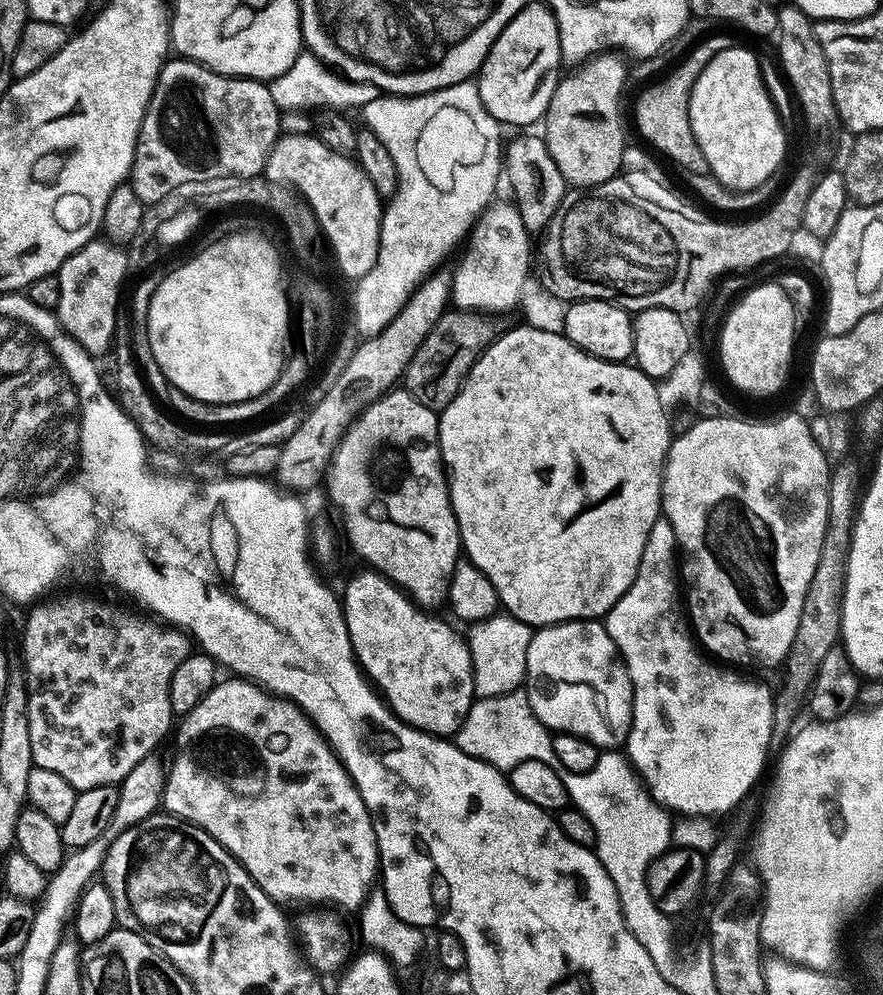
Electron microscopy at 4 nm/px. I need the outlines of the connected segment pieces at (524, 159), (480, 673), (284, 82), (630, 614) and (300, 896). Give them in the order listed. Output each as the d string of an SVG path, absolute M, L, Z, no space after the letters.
M516 134L509 144L507 141L502 152L502 172L506 177L506 184L508 180L512 187L511 199L522 222L528 227L529 233L540 234L550 222L550 218L554 218L554 210L558 210L564 197L566 183L544 143L543 135L524 135L528 134Z
M497 614L471 625L467 631L466 639L472 655L472 669L476 671L477 689L493 696L517 691L525 683L526 650L530 650L533 625L524 624L507 614Z
M302 52L286 74L269 83L269 88L275 104L284 112L314 108L328 108L324 110L330 112L351 112L354 108L363 109L367 102L372 102L382 95L380 88L373 83L358 83L343 77L309 52Z
M661 518L654 522L646 538L646 550L642 550L638 574L634 582L630 582L630 590L618 598L602 623L610 638L614 638L614 646L630 674L632 729L626 741L626 759L639 776L640 783L669 813L684 818L717 818L730 813L756 788L756 779L764 772L764 759L770 753L772 742L774 692L756 680L739 676L744 674L723 663L713 662L698 647L682 603L678 545L674 526L670 526L668 520Z
M227 679L217 682L210 690L210 694L206 694L206 698L202 698L202 702L198 702L198 706L194 706L194 710L190 710L184 715L175 729L177 752L176 757L172 760L172 765L169 763L166 768L162 799L163 811L167 815L185 820L187 824L193 824L206 830L206 834L210 834L210 838L217 840L248 871L256 885L277 904L281 906L333 904L336 908L345 908L346 911L355 913L363 908L365 901L373 891L372 883L375 880L377 883L380 866L380 855L372 825L373 815L368 811L366 802L362 802L362 794L358 794L350 774L344 769L340 759L336 757L327 740L316 729L316 725L304 715L304 711L297 704L265 692L250 680Z

